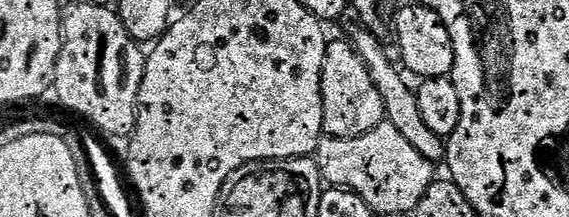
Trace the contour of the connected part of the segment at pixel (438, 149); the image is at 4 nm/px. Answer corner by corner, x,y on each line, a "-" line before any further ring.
357,25
349,36
350,43
363,57
371,73
372,80
376,88
379,89
380,96
383,97
386,118
397,127
399,133
403,133
413,148
419,149
419,153
425,160
432,163
442,162
447,150
446,142
442,136
434,133
429,125
423,120
423,115
419,112
419,105
414,88
409,87
403,79
404,74
391,63
386,51
383,49
382,40
373,35
365,28

